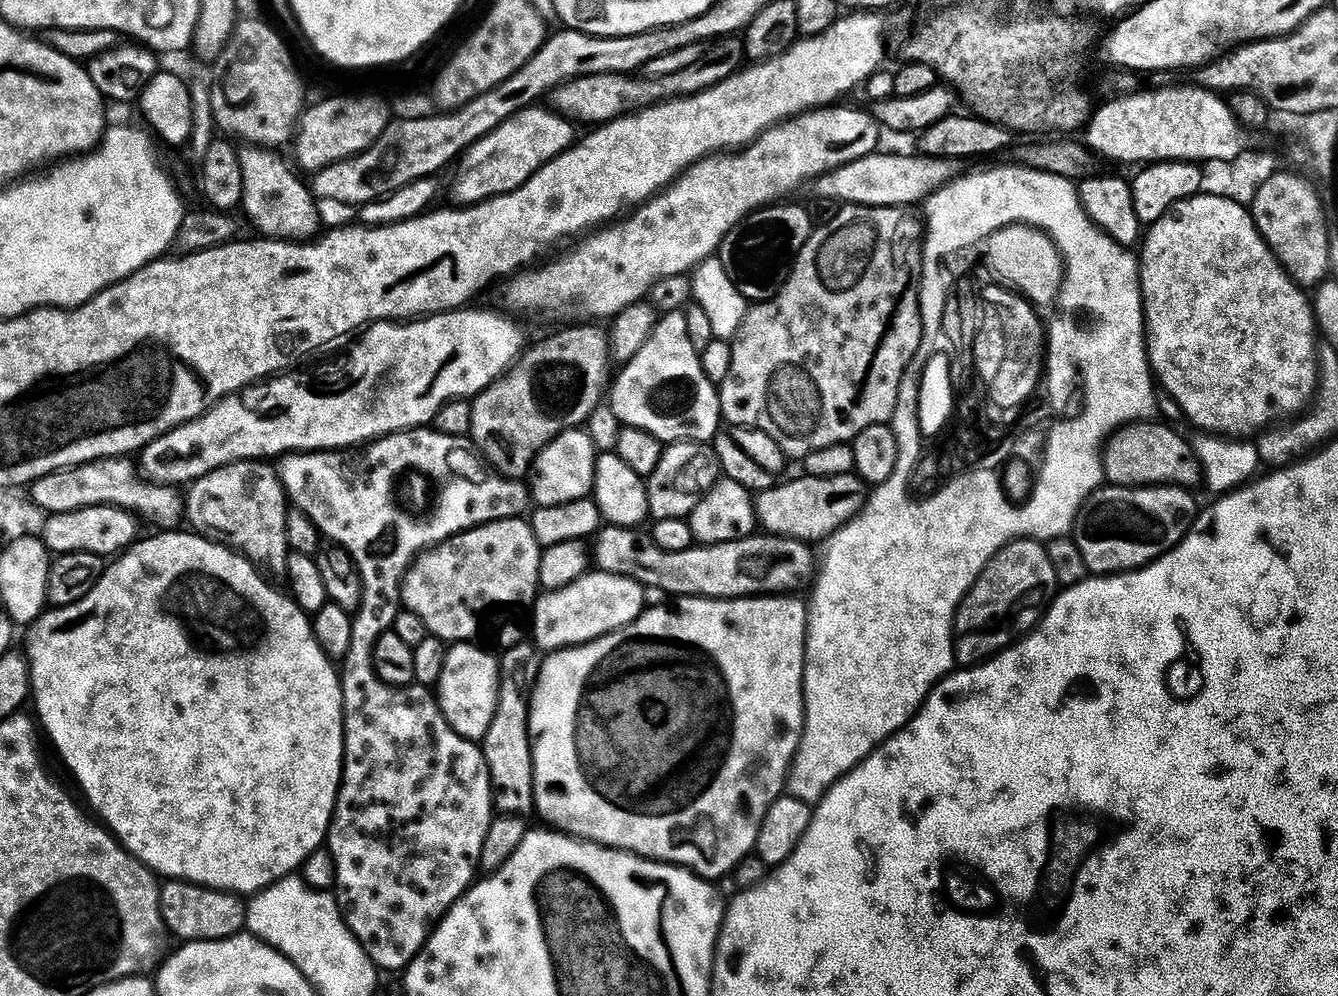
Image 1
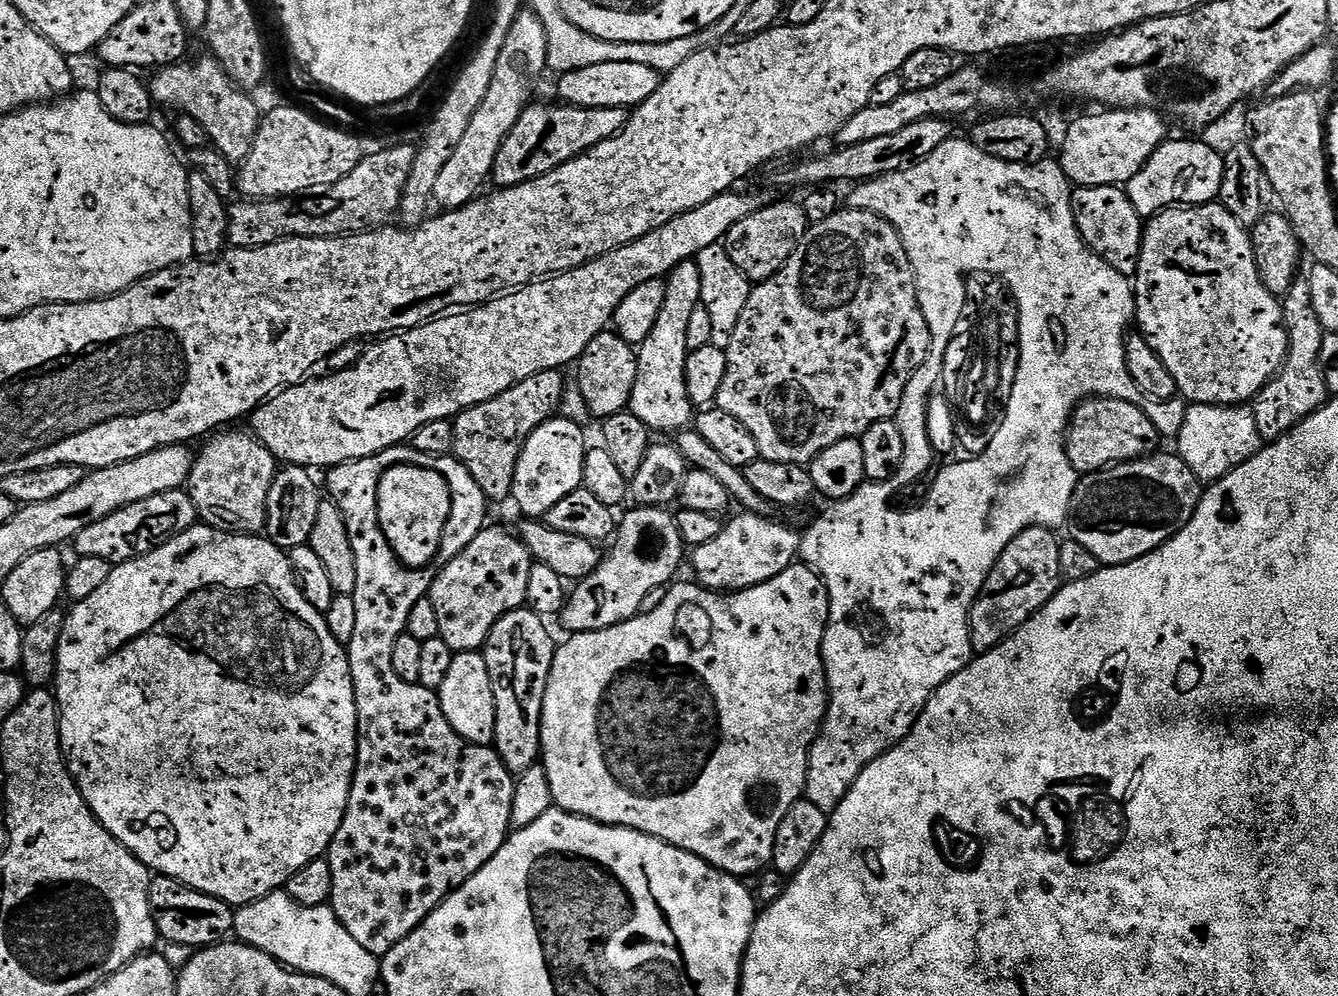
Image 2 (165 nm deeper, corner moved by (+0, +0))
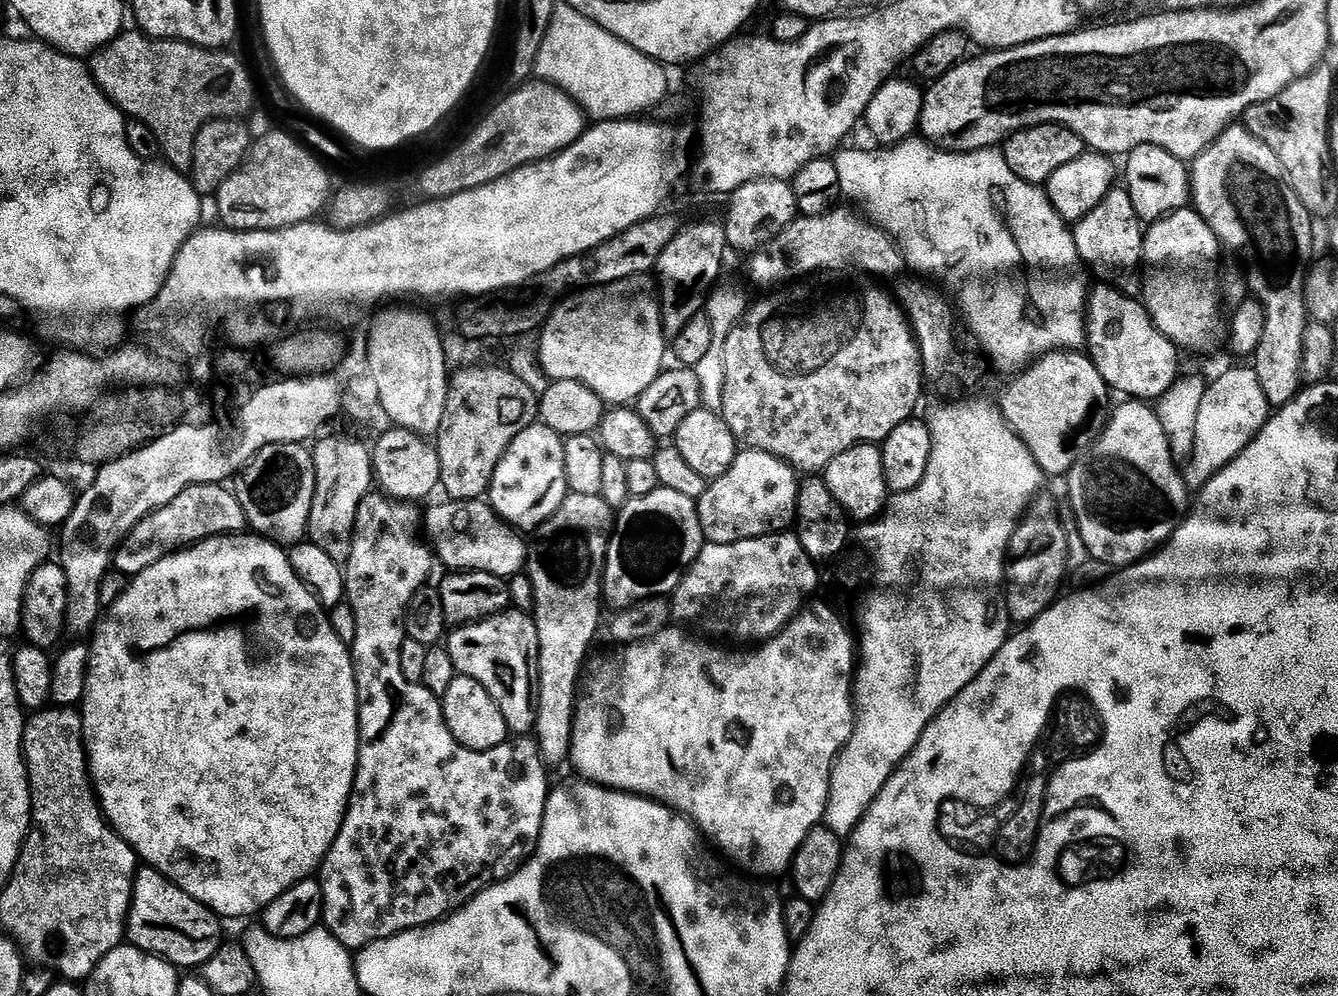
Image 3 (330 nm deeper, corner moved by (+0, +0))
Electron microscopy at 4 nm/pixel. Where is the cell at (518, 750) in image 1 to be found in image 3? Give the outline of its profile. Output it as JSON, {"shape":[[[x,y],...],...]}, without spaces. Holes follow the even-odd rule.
{"shape":[[[505,610],[476,624],[456,626],[447,633],[446,647],[457,673],[486,686],[494,698],[509,733],[528,734],[536,726],[536,702],[540,687],[540,643],[535,619],[527,612]]]}

